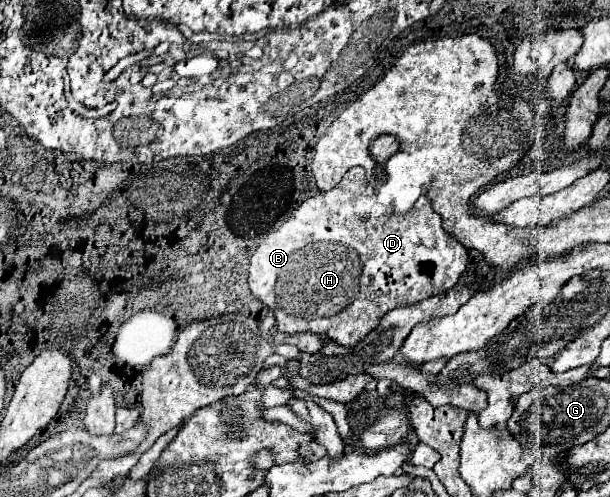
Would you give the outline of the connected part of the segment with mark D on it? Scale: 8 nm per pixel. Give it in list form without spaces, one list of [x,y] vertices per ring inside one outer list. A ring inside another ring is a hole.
[[[361,167],[349,169],[341,183],[331,191],[305,199],[281,225],[281,229],[301,233],[301,237],[293,237],[297,245],[305,245],[305,241],[337,241],[349,245],[349,249],[357,249],[357,257],[361,257],[357,301],[353,301],[353,305],[345,305],[345,309],[341,309],[341,313],[333,313],[333,317],[313,317],[313,321],[305,321],[305,317],[289,317],[285,309],[277,309],[277,305],[273,305],[273,289],[269,289],[269,285],[249,285],[251,293],[275,313],[277,329],[281,333],[325,333],[339,345],[355,345],[355,341],[363,339],[373,327],[377,327],[379,319],[395,307],[415,305],[427,297],[449,291],[467,265],[467,249],[443,231],[441,217],[433,211],[425,193],[417,199],[409,213],[387,215],[385,209],[377,205],[373,189]],[[421,263],[433,265],[429,269],[431,273],[423,273]]]

